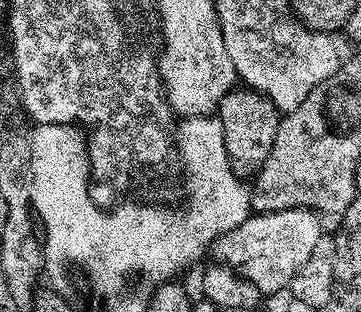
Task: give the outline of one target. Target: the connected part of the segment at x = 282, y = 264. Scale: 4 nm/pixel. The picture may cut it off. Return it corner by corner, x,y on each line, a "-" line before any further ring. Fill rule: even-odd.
285,209
275,213
254,213
244,223
214,240
213,260
252,283
264,295
278,293
304,267
316,243
324,235
323,218
313,209

